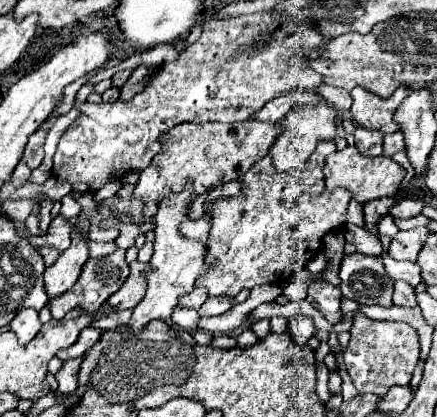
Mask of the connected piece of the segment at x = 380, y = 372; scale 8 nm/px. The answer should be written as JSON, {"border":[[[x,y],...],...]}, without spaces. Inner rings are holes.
{"border":[[[356,313],[350,333],[352,337],[348,349],[344,351],[344,363],[358,393],[374,393],[382,397],[392,385],[410,383],[420,357],[420,343],[418,333],[408,323],[374,321],[364,313]]]}

